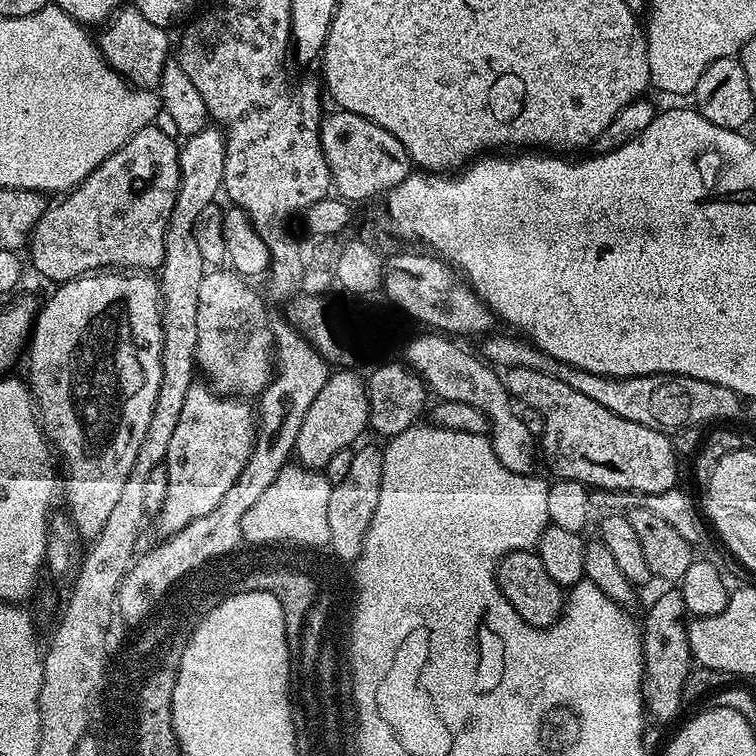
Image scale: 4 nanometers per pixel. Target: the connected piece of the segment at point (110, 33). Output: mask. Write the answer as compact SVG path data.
M124 6L119 9L103 25L102 31L104 33L98 36L98 43L101 52L104 53L105 60L114 71L119 72L129 85L137 88L151 88L153 90L160 87L160 70L164 67L164 63L170 58L170 48L168 52L168 32L163 27L154 25L145 15L140 14L136 7Z

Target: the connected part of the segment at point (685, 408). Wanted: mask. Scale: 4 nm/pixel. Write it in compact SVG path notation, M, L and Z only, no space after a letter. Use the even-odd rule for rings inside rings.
M500 332L497 336L488 334L483 337L479 351L484 360L496 370L526 366L526 370L538 370L542 374L550 374L558 378L558 382L566 382L578 394L586 394L598 406L606 406L618 418L626 418L630 422L638 422L638 426L650 426L650 430L658 430L665 434L675 434L683 428L700 428L704 424L732 420L741 415L742 400L731 388L718 386L718 382L706 382L702 378L690 378L686 374L659 372L645 376L603 376L590 370L582 370L578 366L570 366L558 358L544 352L531 339L523 335L507 336Z

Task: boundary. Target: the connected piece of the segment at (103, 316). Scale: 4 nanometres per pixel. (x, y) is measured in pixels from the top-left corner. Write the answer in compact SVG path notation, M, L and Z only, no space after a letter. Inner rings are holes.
M104 270L99 274L79 276L76 280L66 280L60 288L37 311L34 327L30 337L30 347L27 349L28 376L30 395L34 401L35 411L38 413L38 423L51 447L60 451L60 460L64 463L62 492L68 499L66 511L72 518L72 527L84 538L99 536L102 526L106 526L106 518L110 518L110 510L114 510L122 488L126 487L128 475L138 457L142 438L146 437L147 426L150 423L151 411L154 410L155 396L158 394L159 383L162 379L160 365L160 350L163 346L163 330L160 326L160 292L157 281L148 274L125 274L120 270Z

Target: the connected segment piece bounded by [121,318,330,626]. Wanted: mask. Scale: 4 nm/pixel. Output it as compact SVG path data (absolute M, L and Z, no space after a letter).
M287 319L272 320L272 339L274 348L274 375L268 381L263 392L258 397L260 412L254 416L254 439L252 453L242 466L242 474L234 478L234 486L226 490L222 502L210 510L210 514L202 514L202 518L194 518L190 526L171 533L158 548L152 549L144 557L141 555L135 561L130 574L124 576L121 584L122 612L128 619L129 625L139 625L138 622L159 602L164 596L164 591L175 580L183 581L189 575L188 566L194 566L190 554L192 546L198 546L196 540L202 540L202 530L206 532L206 524L220 524L220 544L222 558L233 553L237 534L242 530L242 517L254 502L270 485L274 478L293 459L298 442L298 430L302 430L302 421L306 418L306 410L310 410L314 398L318 398L322 386L326 386L330 375L329 361L325 360L303 336L294 331Z

